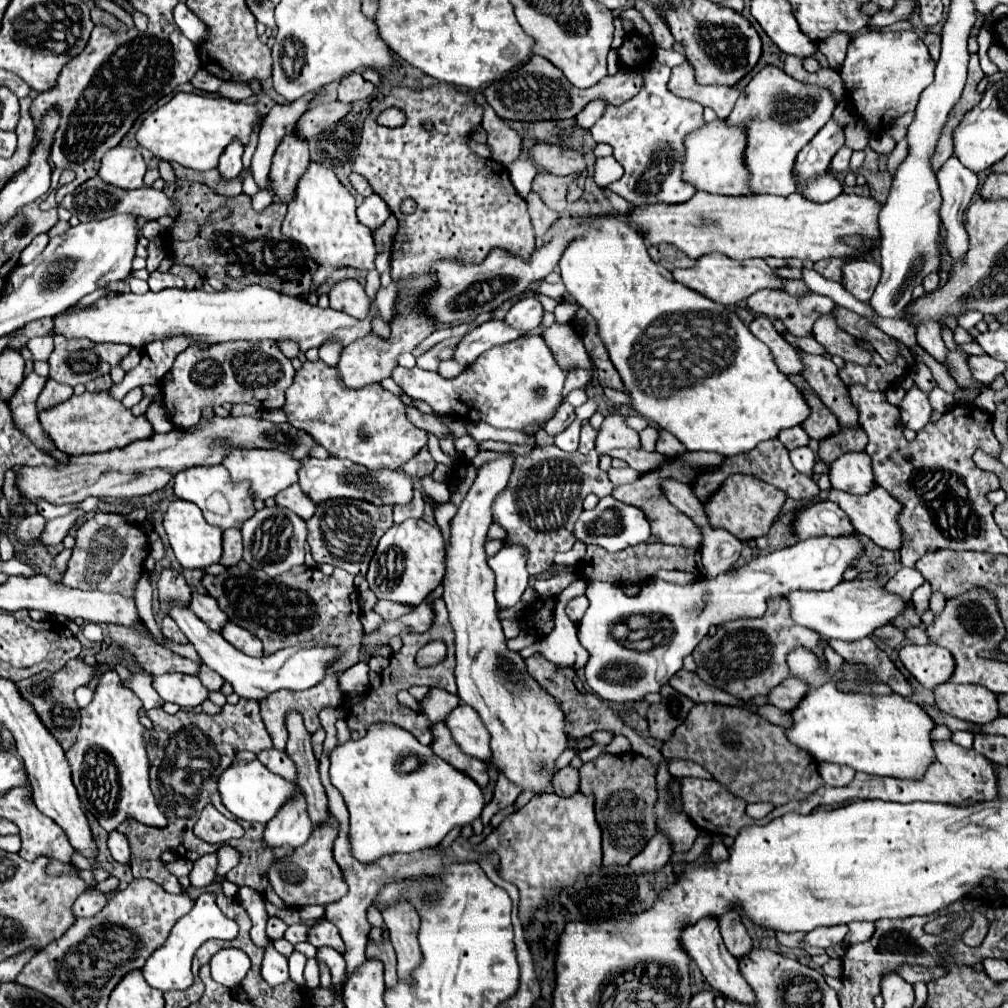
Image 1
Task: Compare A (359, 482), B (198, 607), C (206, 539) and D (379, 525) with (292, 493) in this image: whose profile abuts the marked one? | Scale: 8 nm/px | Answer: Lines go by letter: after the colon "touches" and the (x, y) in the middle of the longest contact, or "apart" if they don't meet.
A: touches (306, 494)
B: apart
C: apart
D: touches (313, 513)

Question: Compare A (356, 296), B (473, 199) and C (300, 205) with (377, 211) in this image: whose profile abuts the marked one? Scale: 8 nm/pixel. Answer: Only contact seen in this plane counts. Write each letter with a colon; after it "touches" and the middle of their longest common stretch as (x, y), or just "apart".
A: apart
B: touches (384, 201)
C: touches (361, 221)

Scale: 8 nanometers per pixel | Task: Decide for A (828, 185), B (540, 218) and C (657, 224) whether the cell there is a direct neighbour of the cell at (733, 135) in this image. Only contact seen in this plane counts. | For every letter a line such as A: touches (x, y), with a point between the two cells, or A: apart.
A: apart
B: apart
C: touches (724, 194)

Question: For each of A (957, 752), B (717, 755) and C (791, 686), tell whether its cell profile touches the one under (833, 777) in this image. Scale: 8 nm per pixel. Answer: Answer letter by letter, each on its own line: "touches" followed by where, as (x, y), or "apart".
A: touches (850, 782)
B: touches (819, 773)
C: apart

